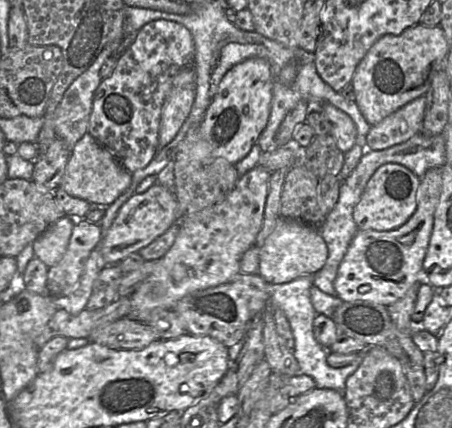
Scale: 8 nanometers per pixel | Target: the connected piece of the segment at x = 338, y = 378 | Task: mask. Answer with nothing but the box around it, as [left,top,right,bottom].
[270,275,360,395]

